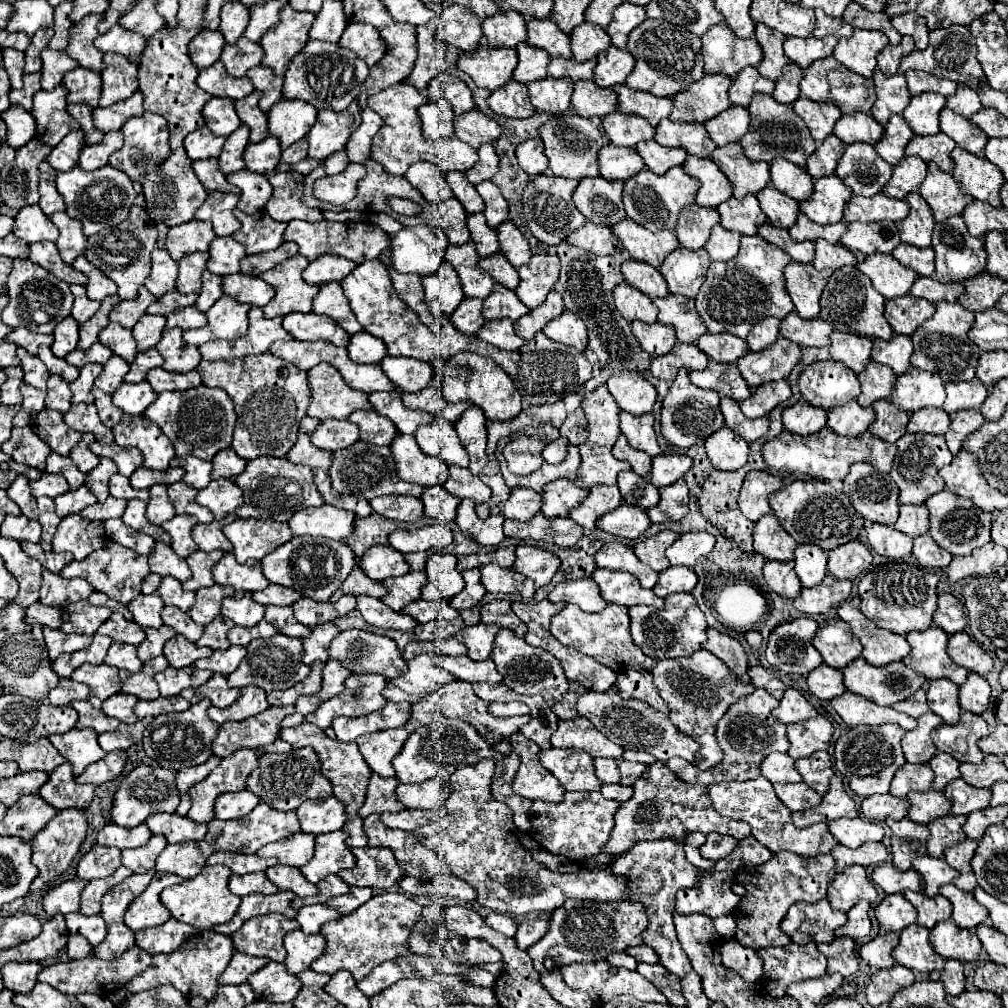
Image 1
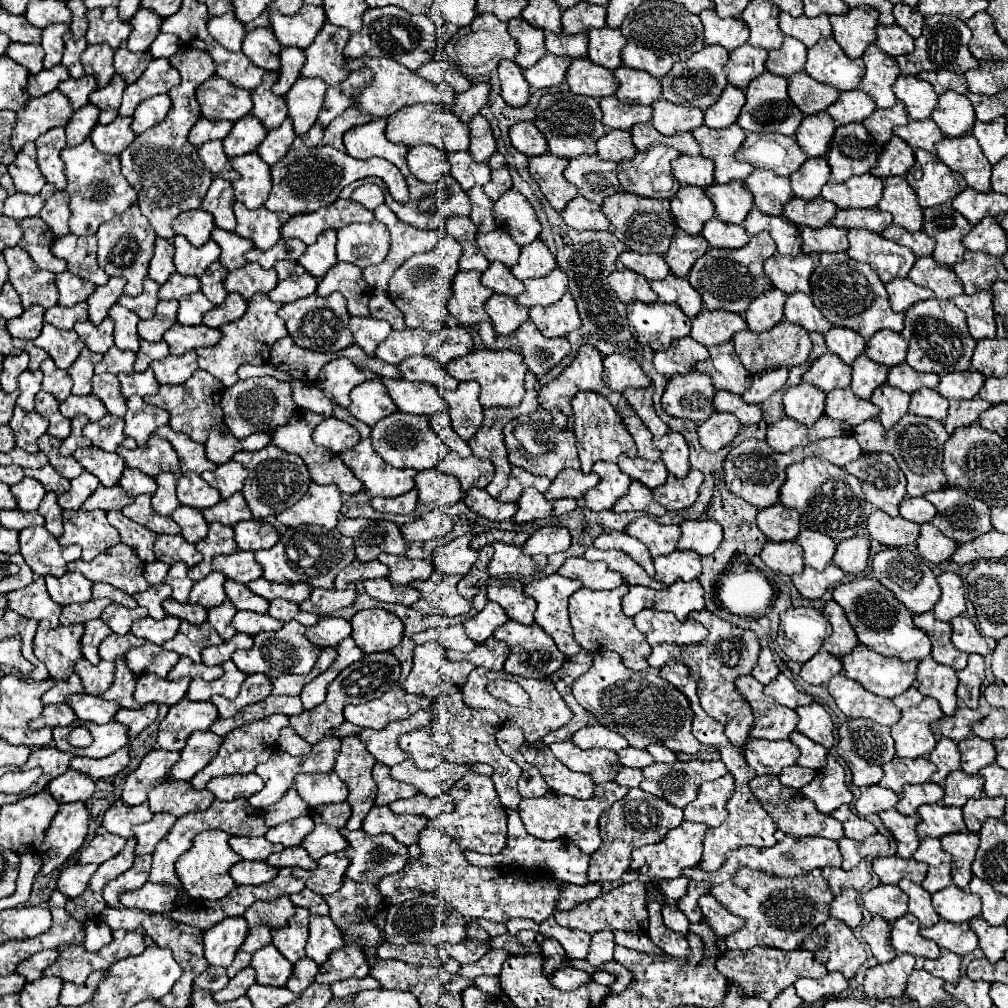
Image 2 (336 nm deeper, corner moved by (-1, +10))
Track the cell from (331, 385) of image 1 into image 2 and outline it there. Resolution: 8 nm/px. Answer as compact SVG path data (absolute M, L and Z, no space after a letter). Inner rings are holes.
M337 358L325 364L325 368L319 372L315 386L321 388L335 404L341 408L349 406L349 392L373 378L379 378L379 374L369 372L369 370L359 370L351 360L347 358Z

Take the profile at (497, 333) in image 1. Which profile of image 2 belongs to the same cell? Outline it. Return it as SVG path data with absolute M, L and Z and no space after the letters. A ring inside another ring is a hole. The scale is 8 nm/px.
M493 294L487 300L485 310L491 316L493 328L499 334L503 334L503 336L515 332L529 318L529 310L527 308L515 304L513 298L507 298L503 294Z

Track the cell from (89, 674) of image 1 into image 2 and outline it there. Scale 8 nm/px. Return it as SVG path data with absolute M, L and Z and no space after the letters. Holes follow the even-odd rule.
M81 658L75 664L75 674L79 674L79 678L83 680L85 692L91 696L101 696L111 686L113 672L115 672L115 664L107 660L101 660L97 666L93 666L91 662Z

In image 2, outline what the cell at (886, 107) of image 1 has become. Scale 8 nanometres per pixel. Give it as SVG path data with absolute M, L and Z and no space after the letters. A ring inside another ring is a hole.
M871 44L867 52L863 52L863 60L865 60L865 76L861 82L861 90L875 100L877 108L891 108L897 102L891 90L893 82L899 76L897 60L881 52L875 44Z

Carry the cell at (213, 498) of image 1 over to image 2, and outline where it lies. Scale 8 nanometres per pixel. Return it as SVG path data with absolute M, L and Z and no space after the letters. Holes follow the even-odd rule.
M227 462L223 466L217 466L217 470L213 472L203 472L201 478L217 488L221 492L221 498L231 498L235 492L239 492L243 488L243 480L247 478L247 470L241 468L241 464L237 462Z

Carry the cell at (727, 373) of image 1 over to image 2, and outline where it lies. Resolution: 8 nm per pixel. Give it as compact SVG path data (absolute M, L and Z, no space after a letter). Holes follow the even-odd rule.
M733 342L711 346L709 358L695 364L695 370L709 374L717 390L729 390L739 396L751 386L753 380L753 376L739 362Z

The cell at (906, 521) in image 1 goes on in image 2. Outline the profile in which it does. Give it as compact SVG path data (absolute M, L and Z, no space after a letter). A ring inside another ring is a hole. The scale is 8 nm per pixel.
M905 496L905 498L901 500L899 510L901 510L901 516L903 516L905 520L915 522L915 524L931 522L933 516L935 516L935 512L937 512L935 506L933 506L929 500L925 500L923 496L919 496L919 498Z

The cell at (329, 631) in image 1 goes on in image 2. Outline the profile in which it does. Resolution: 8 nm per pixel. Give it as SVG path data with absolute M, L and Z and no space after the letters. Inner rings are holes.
M333 616L321 618L315 626L307 628L307 632L305 632L307 640L311 640L313 644L317 644L321 648L337 646L349 634L351 634L351 624L343 618L333 618Z

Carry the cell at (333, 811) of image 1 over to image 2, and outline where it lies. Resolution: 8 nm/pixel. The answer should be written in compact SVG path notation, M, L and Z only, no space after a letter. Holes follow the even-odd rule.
M335 772L297 776L293 788L299 792L299 796L307 802L309 808L347 800L347 784L341 782Z

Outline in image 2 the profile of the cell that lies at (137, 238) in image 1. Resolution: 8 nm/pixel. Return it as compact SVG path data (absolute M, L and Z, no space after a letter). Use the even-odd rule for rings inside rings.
M133 204L125 214L115 216L107 224L101 224L99 230L97 230L97 240L99 240L97 262L107 272L107 276L121 276L121 278L125 278L127 280L125 290L123 290L125 294L129 294L129 296L141 294L143 292L143 280L147 276L147 268L149 268L149 262L151 262L151 256L153 256L153 248L155 248L157 236L153 232L149 220L141 214L139 206ZM119 242L123 242L125 248L115 254L115 246Z

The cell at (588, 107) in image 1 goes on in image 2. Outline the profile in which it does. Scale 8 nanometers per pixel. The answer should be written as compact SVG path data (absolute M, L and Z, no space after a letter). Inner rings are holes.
M577 58L571 62L567 70L567 82L571 92L591 98L613 96L619 86L611 70L593 64L589 58Z

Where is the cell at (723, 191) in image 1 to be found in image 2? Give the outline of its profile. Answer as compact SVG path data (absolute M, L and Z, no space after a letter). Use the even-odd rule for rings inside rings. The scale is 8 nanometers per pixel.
M681 156L673 164L673 176L681 184L707 188L713 180L713 164L705 156Z

